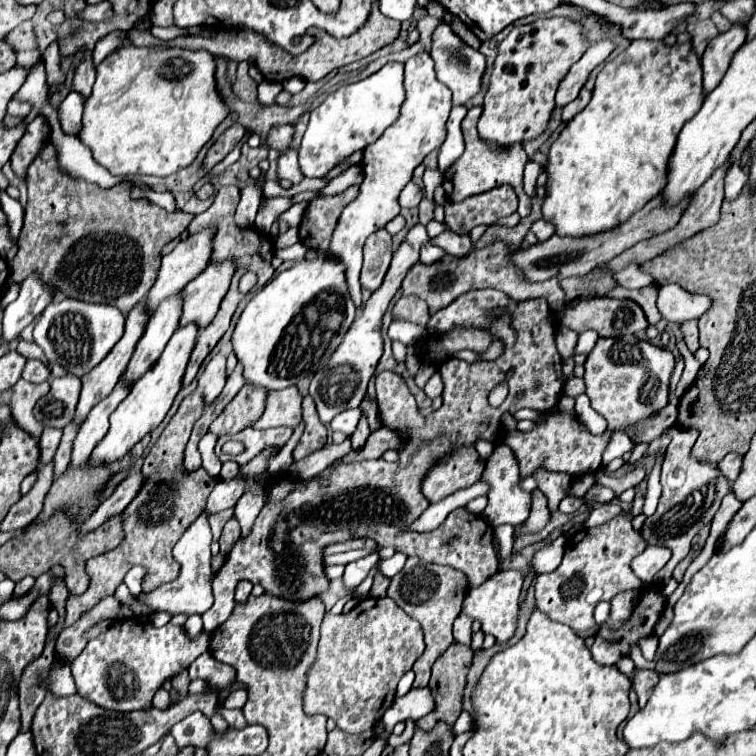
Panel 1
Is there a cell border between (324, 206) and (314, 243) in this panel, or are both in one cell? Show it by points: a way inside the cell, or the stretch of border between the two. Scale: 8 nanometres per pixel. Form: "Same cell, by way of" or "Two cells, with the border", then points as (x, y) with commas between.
Same cell, by way of (312, 223)

